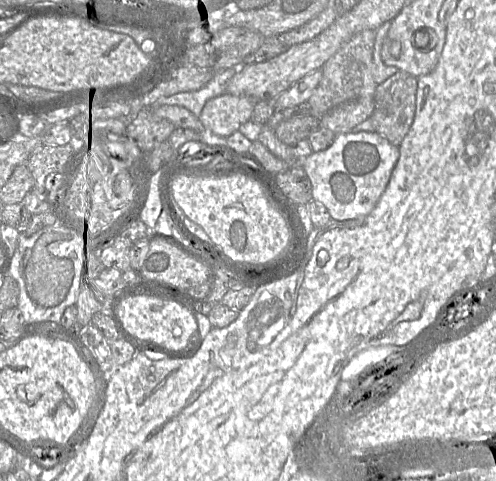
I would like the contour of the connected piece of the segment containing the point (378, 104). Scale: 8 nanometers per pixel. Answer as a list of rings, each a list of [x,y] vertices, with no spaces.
[[[399,70],[378,85],[373,95],[374,111],[370,118],[374,132],[398,147],[414,119],[417,81]]]

